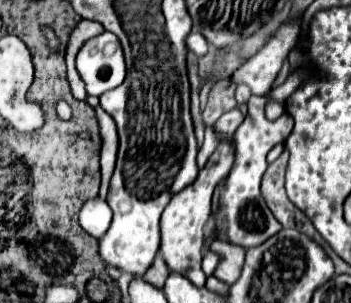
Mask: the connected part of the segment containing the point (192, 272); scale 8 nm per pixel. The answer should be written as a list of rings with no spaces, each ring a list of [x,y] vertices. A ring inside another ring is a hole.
[[[224,142],[211,155],[206,166],[198,172],[198,178],[190,186],[186,186],[184,190],[180,190],[178,194],[172,196],[172,200],[166,206],[162,220],[160,220],[160,228],[162,228],[160,252],[162,252],[168,268],[172,272],[184,274],[196,286],[204,286],[204,282],[206,282],[206,276],[200,268],[200,262],[202,262],[202,246],[204,246],[204,228],[210,224],[210,218],[212,218],[212,194],[214,194],[214,188],[220,182],[224,182],[226,176],[230,174],[232,162],[234,162],[232,148]]]

